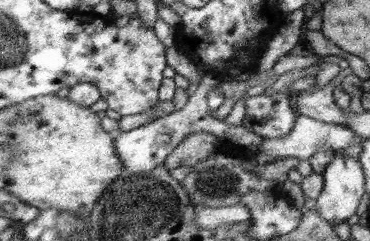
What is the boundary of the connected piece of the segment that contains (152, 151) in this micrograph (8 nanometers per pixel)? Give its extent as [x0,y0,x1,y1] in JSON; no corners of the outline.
[115,74,234,174]

